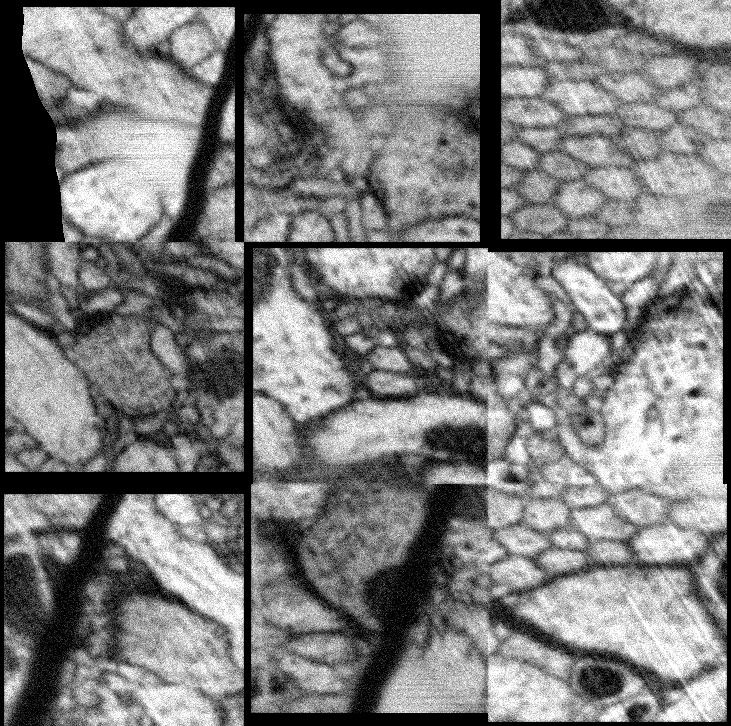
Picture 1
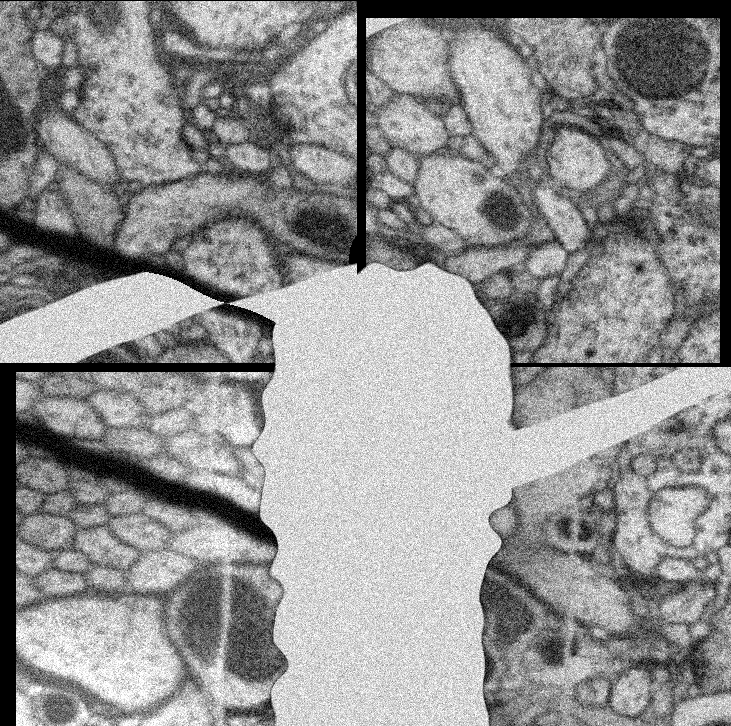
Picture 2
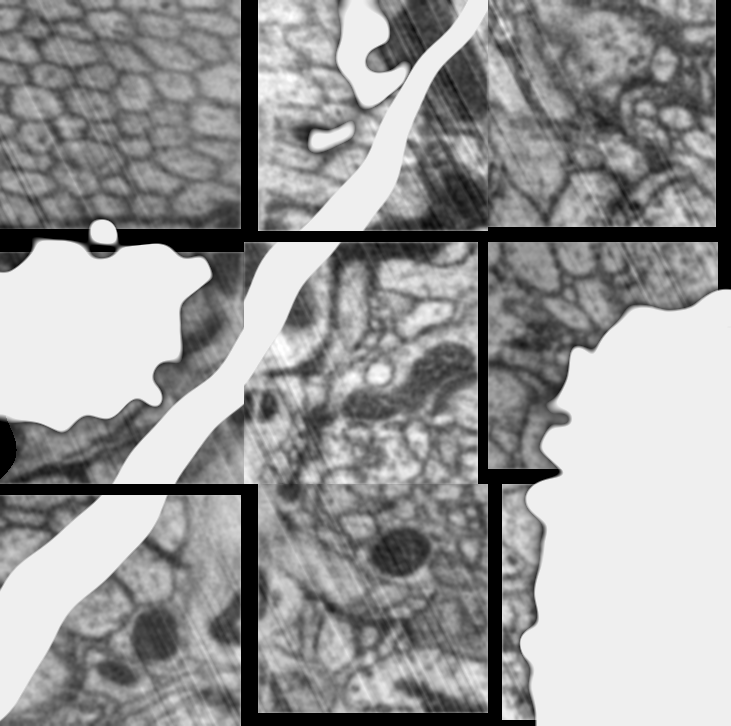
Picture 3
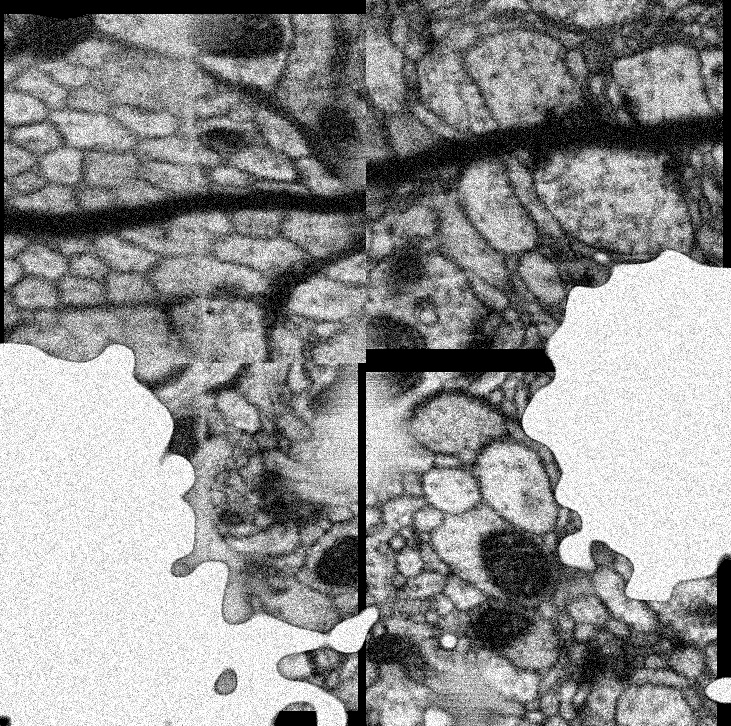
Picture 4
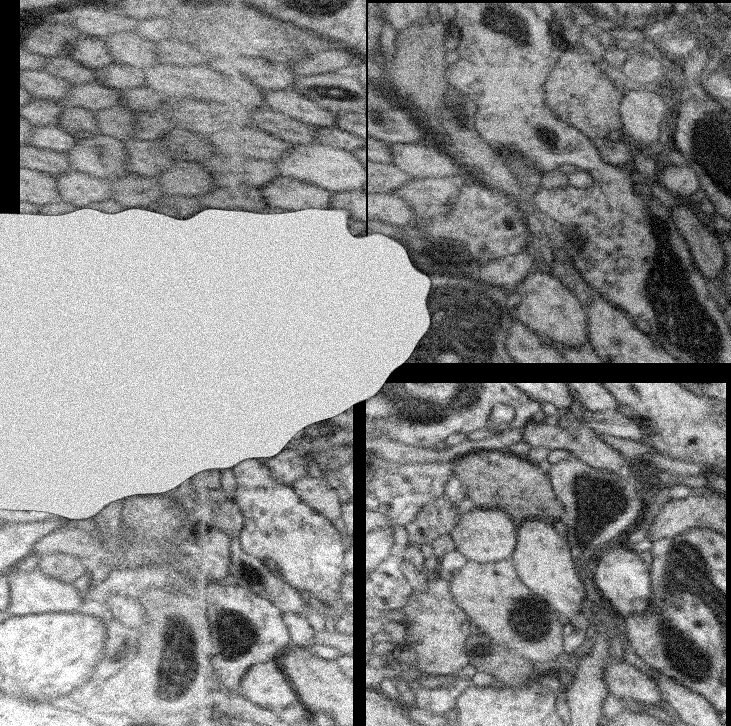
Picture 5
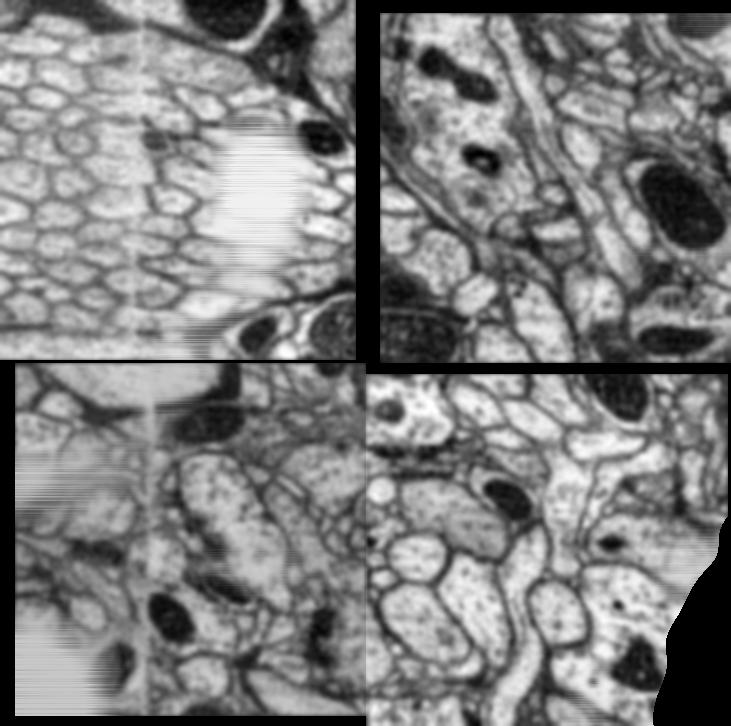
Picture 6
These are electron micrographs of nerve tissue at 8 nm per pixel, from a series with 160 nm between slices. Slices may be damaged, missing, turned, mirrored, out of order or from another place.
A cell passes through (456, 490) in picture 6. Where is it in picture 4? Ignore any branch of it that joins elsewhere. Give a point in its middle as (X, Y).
(455, 425)

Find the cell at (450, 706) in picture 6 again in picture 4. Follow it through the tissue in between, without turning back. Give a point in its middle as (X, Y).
(509, 682)

